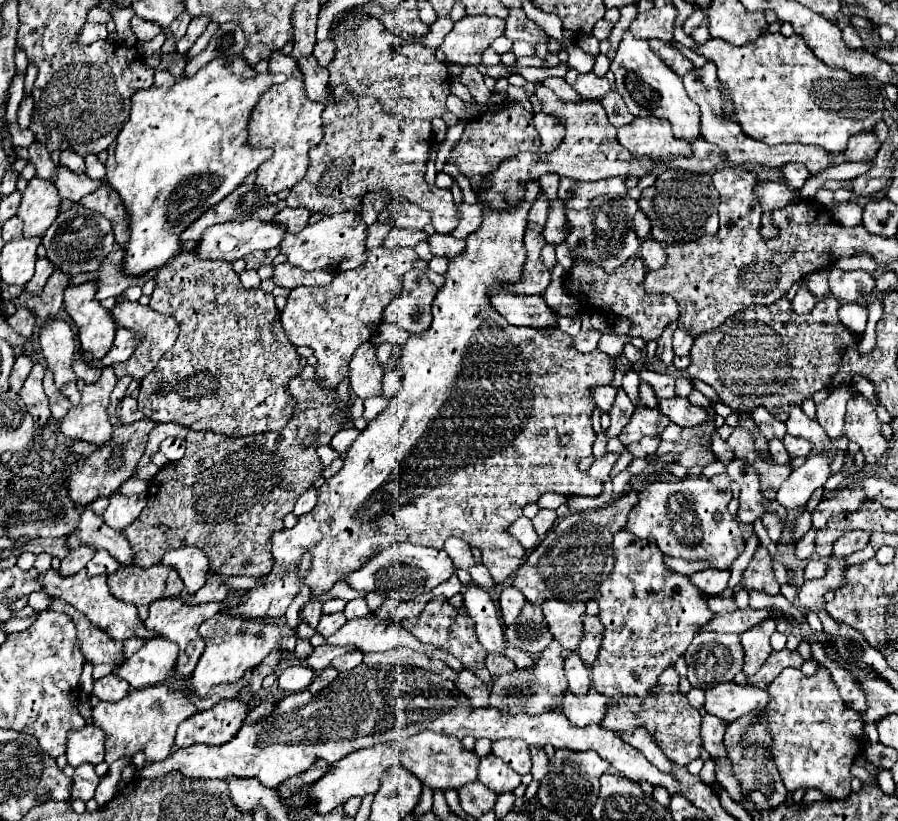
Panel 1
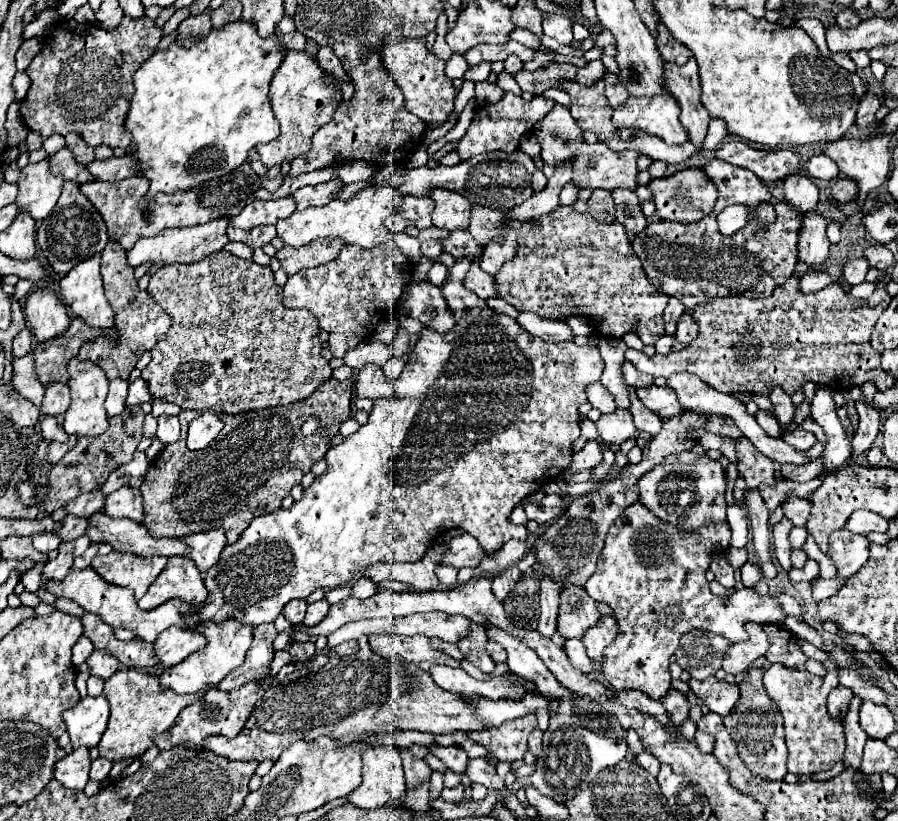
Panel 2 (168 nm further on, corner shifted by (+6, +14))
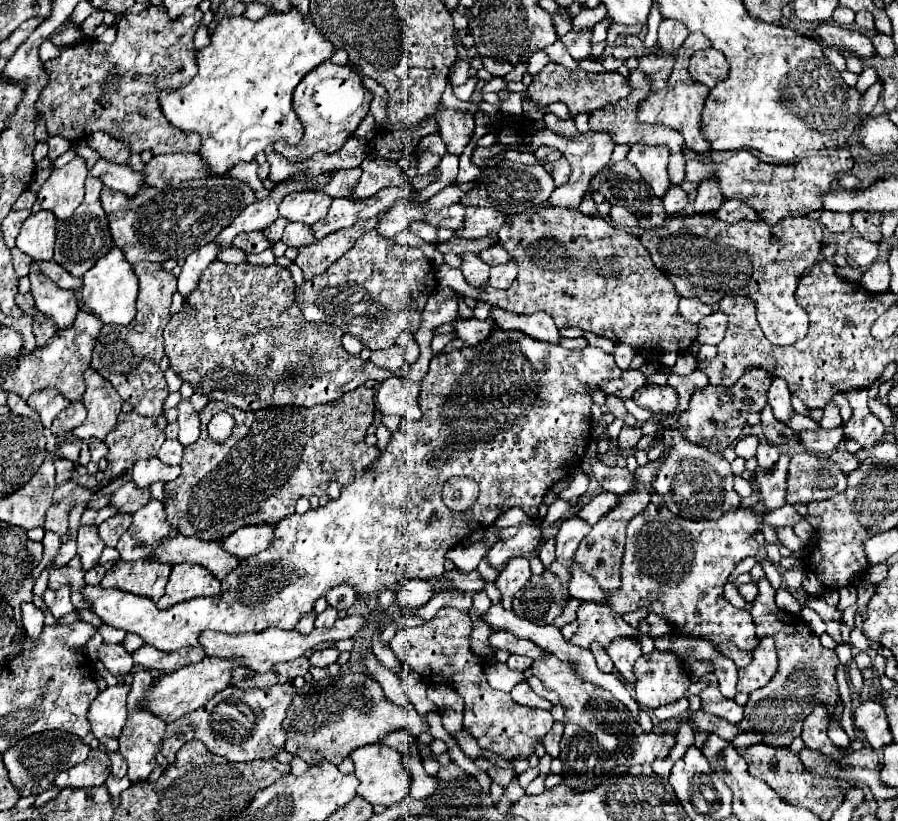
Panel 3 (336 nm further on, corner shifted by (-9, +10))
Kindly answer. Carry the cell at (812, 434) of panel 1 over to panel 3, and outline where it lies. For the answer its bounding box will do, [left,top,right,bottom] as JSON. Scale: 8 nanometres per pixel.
[768,378,792,422]

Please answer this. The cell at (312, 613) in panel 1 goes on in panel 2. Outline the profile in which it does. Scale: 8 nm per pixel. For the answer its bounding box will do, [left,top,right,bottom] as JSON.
[283,600,307,624]

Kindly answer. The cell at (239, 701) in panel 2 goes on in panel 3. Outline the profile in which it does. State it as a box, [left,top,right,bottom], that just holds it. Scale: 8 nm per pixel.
[162,684,296,764]

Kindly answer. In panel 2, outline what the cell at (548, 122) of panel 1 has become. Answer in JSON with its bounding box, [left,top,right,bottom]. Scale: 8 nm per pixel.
[533,104,637,190]

